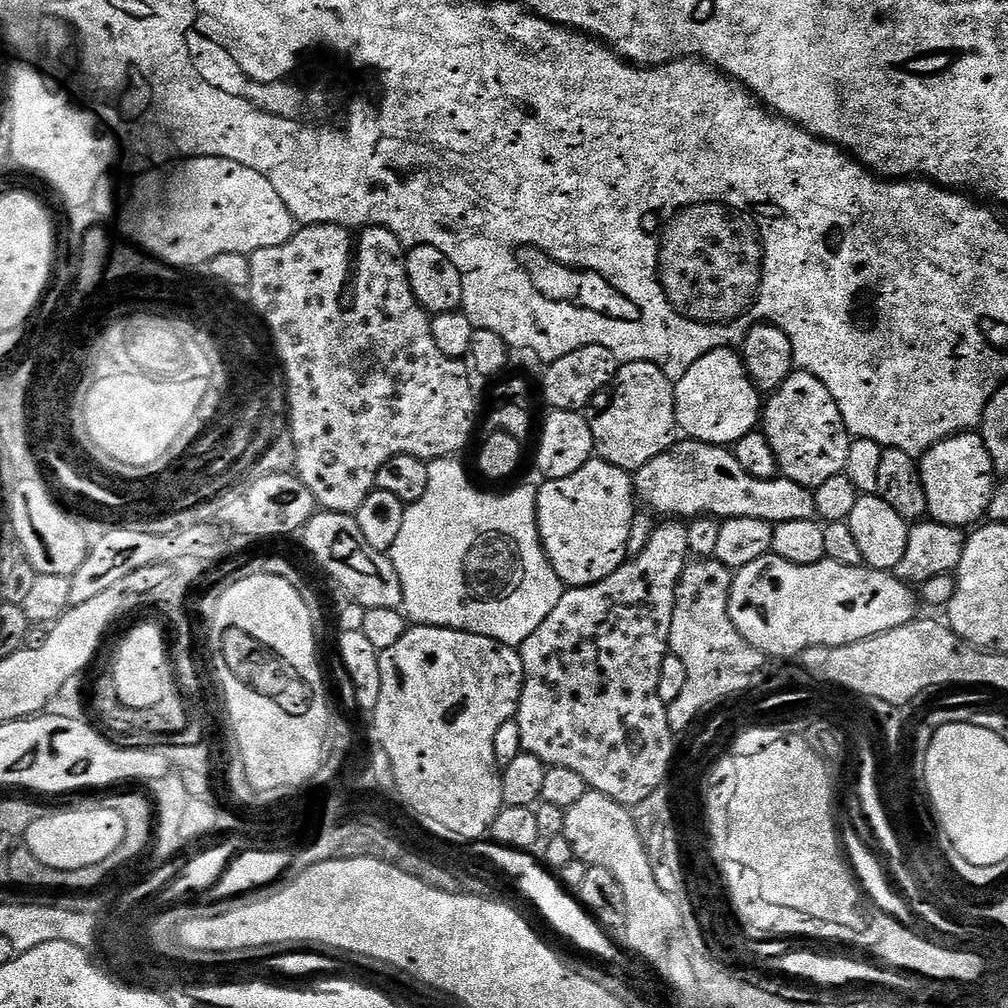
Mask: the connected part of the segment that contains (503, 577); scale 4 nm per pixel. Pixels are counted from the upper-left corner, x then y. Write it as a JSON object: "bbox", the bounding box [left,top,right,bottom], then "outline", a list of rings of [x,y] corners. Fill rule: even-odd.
{"bbox":[390,458,566,646],"outline":[[[456,458],[447,460],[433,460],[428,464],[428,481],[426,482],[426,494],[418,502],[407,505],[402,518],[402,530],[398,539],[394,542],[390,559],[398,578],[402,582],[402,594],[404,595],[403,611],[407,619],[413,625],[429,624],[430,626],[442,626],[443,628],[460,628],[463,632],[477,632],[483,636],[489,636],[495,640],[501,640],[504,644],[519,646],[523,644],[542,622],[558,606],[560,599],[564,597],[566,585],[558,578],[554,566],[548,560],[544,547],[540,545],[540,531],[536,521],[536,488],[533,485],[524,484],[513,492],[504,492],[501,496],[495,496],[492,492],[479,492],[474,485],[468,481],[468,472],[460,465],[461,461]]]}

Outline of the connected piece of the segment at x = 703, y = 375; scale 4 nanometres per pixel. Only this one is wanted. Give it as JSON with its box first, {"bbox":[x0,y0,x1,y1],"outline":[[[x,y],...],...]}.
{"bbox":[676,347,762,446],"outline":[[[731,347],[716,348],[710,354],[698,358],[676,385],[676,426],[687,439],[703,444],[734,446],[746,434],[757,431],[762,420],[762,394],[752,384],[744,365],[743,355]]]}

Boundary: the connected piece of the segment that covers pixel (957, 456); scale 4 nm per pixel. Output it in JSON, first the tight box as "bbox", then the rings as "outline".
{"bbox":[918,431,998,529],"outline":[[[975,431],[961,432],[959,436],[935,444],[919,457],[918,465],[928,503],[927,515],[931,519],[967,529],[968,524],[979,525],[988,516],[998,480],[994,475],[996,467],[990,458],[990,450],[986,450],[983,438]]]}

